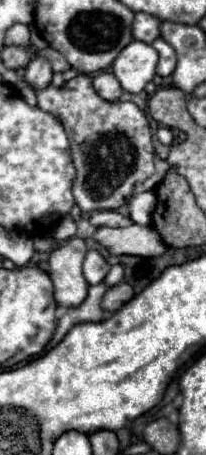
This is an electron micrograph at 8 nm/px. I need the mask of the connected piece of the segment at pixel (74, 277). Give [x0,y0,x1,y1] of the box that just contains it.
[49,238,89,310]

